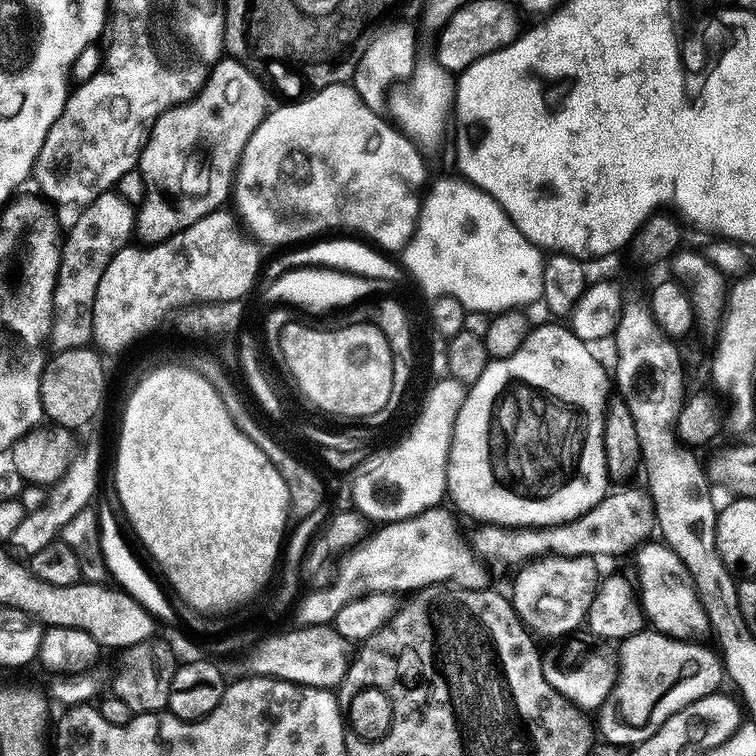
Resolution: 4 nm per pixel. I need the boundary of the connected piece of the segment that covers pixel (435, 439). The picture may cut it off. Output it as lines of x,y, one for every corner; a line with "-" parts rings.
451,378
437,379
431,398
423,399
427,403
424,416
418,418
418,425
399,437
393,448
384,448
373,456
368,456
360,464
360,469
352,476
352,500
355,511
359,512
369,522
379,522
381,525
391,524
393,520
405,520
411,516
425,512
427,508
435,508
445,499
448,490
448,450
452,444
452,426
466,395
465,385

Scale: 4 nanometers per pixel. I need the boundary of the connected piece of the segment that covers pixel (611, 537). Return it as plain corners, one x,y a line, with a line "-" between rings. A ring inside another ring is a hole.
628,488
625,492
613,491
605,495
604,499
598,501
586,514
582,514
576,520
568,520
565,524
550,524
546,528
506,528
499,524
484,524
474,536
474,547
481,557
494,556
502,564
523,565
526,561
543,553
545,550
555,550
566,556
616,556
619,552
631,553
639,549
640,545
649,539
648,536
656,528
656,511
652,509
652,498
647,491
636,488

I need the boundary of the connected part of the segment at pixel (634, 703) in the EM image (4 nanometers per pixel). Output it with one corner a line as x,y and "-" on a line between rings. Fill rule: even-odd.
641,630
619,641
616,681
598,709
599,735
601,732
610,744
635,746
650,738
670,714
678,714
682,706
717,691
720,679
726,676
724,666
721,657
704,646
691,640
675,640
655,630

